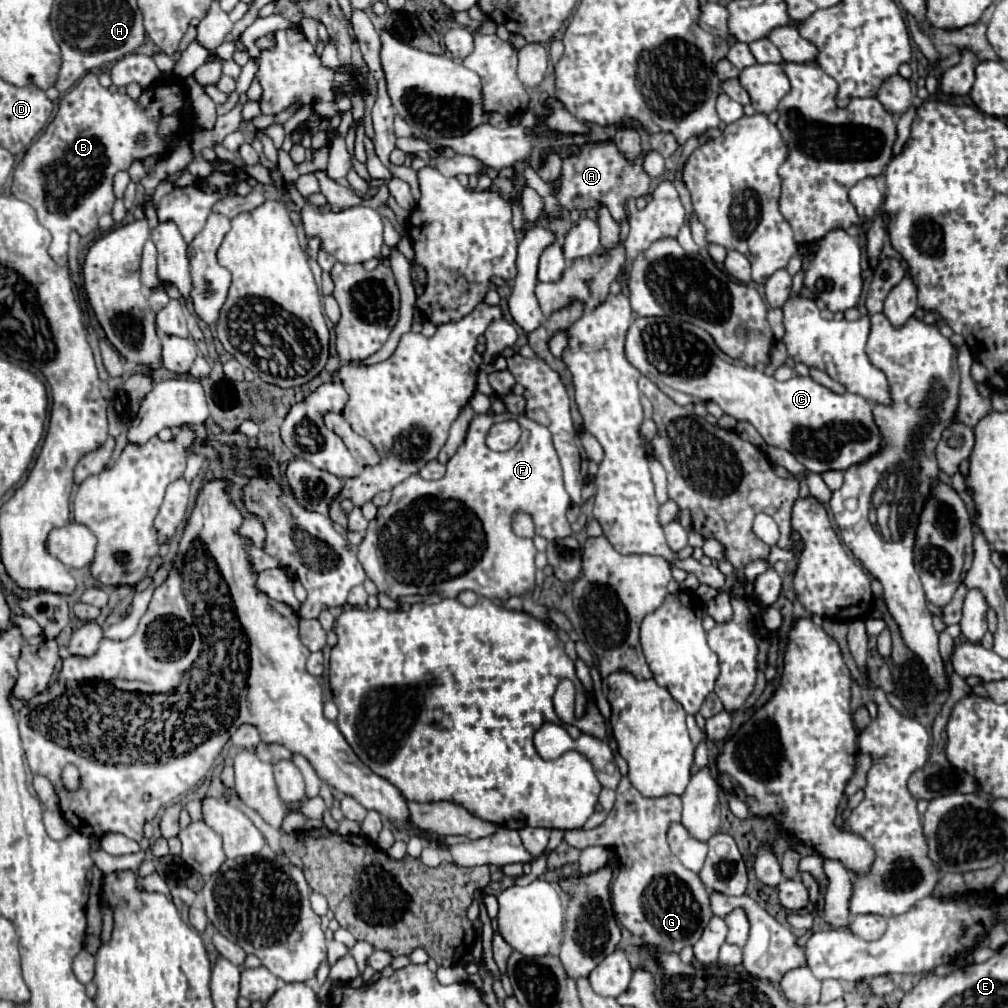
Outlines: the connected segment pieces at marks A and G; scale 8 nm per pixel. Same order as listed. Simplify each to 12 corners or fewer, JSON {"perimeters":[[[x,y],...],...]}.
{"perimeters":[[[585,143],[563,159],[553,191],[567,211],[607,207],[627,221],[647,195],[645,153]],[[627,777],[599,827],[565,833],[615,849],[617,919],[669,953],[695,945],[709,891],[667,847],[679,795]]]}

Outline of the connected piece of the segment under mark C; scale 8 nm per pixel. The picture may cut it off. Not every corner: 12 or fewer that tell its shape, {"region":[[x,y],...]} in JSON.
{"region":[[637,317],[625,357],[811,473],[881,447],[871,403],[781,383],[707,331]]}

